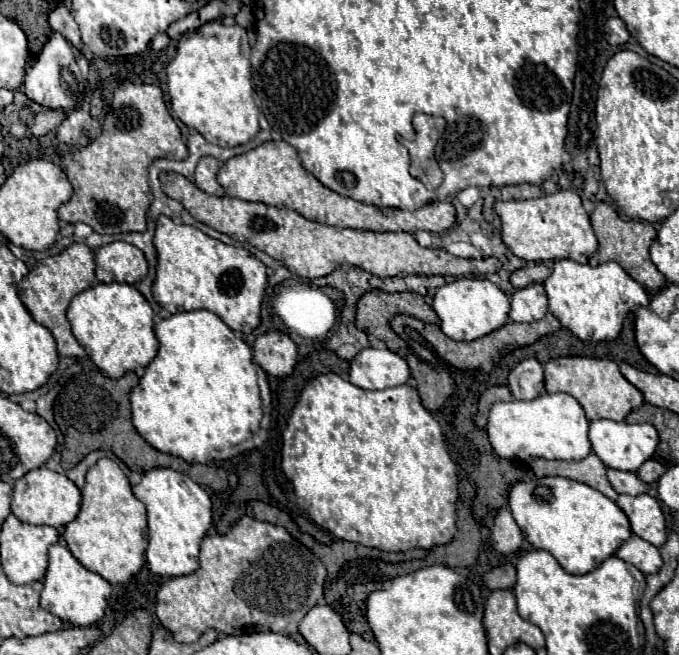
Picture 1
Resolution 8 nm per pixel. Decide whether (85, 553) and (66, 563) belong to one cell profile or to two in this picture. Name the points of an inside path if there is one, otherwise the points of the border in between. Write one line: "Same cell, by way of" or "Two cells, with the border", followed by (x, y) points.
Two cells, with the border (67, 546), (72, 555), (86, 569), (98, 573), (100, 577), (103, 577), (114, 586)

